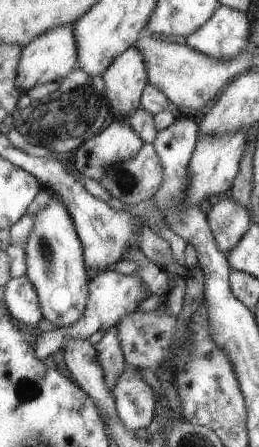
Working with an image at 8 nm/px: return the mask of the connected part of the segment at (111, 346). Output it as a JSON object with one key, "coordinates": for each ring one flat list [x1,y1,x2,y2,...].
{"coordinates":[[113,323,111,327,108,327,103,337,93,345,93,349,95,349,97,361,103,369,105,387,111,393,117,377,123,373,123,368,126,366,119,339,117,339,117,325]]}

